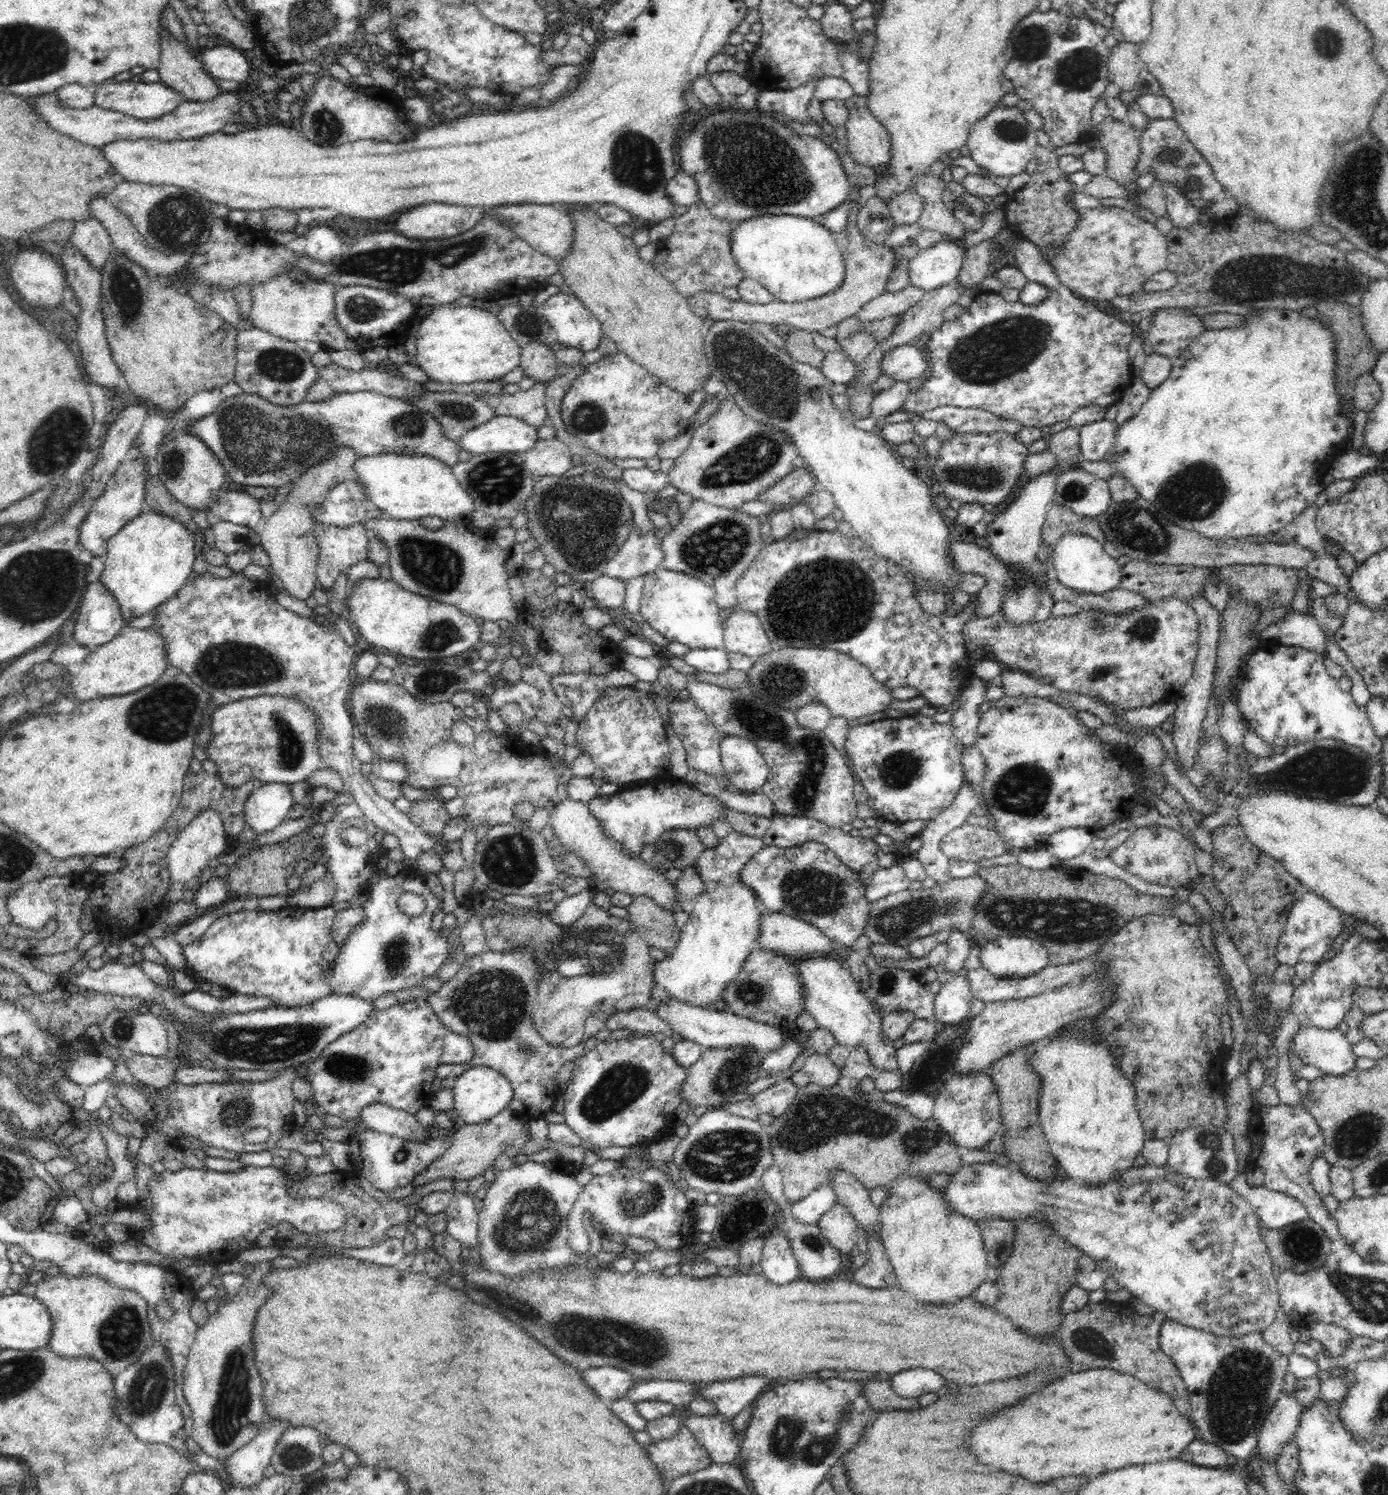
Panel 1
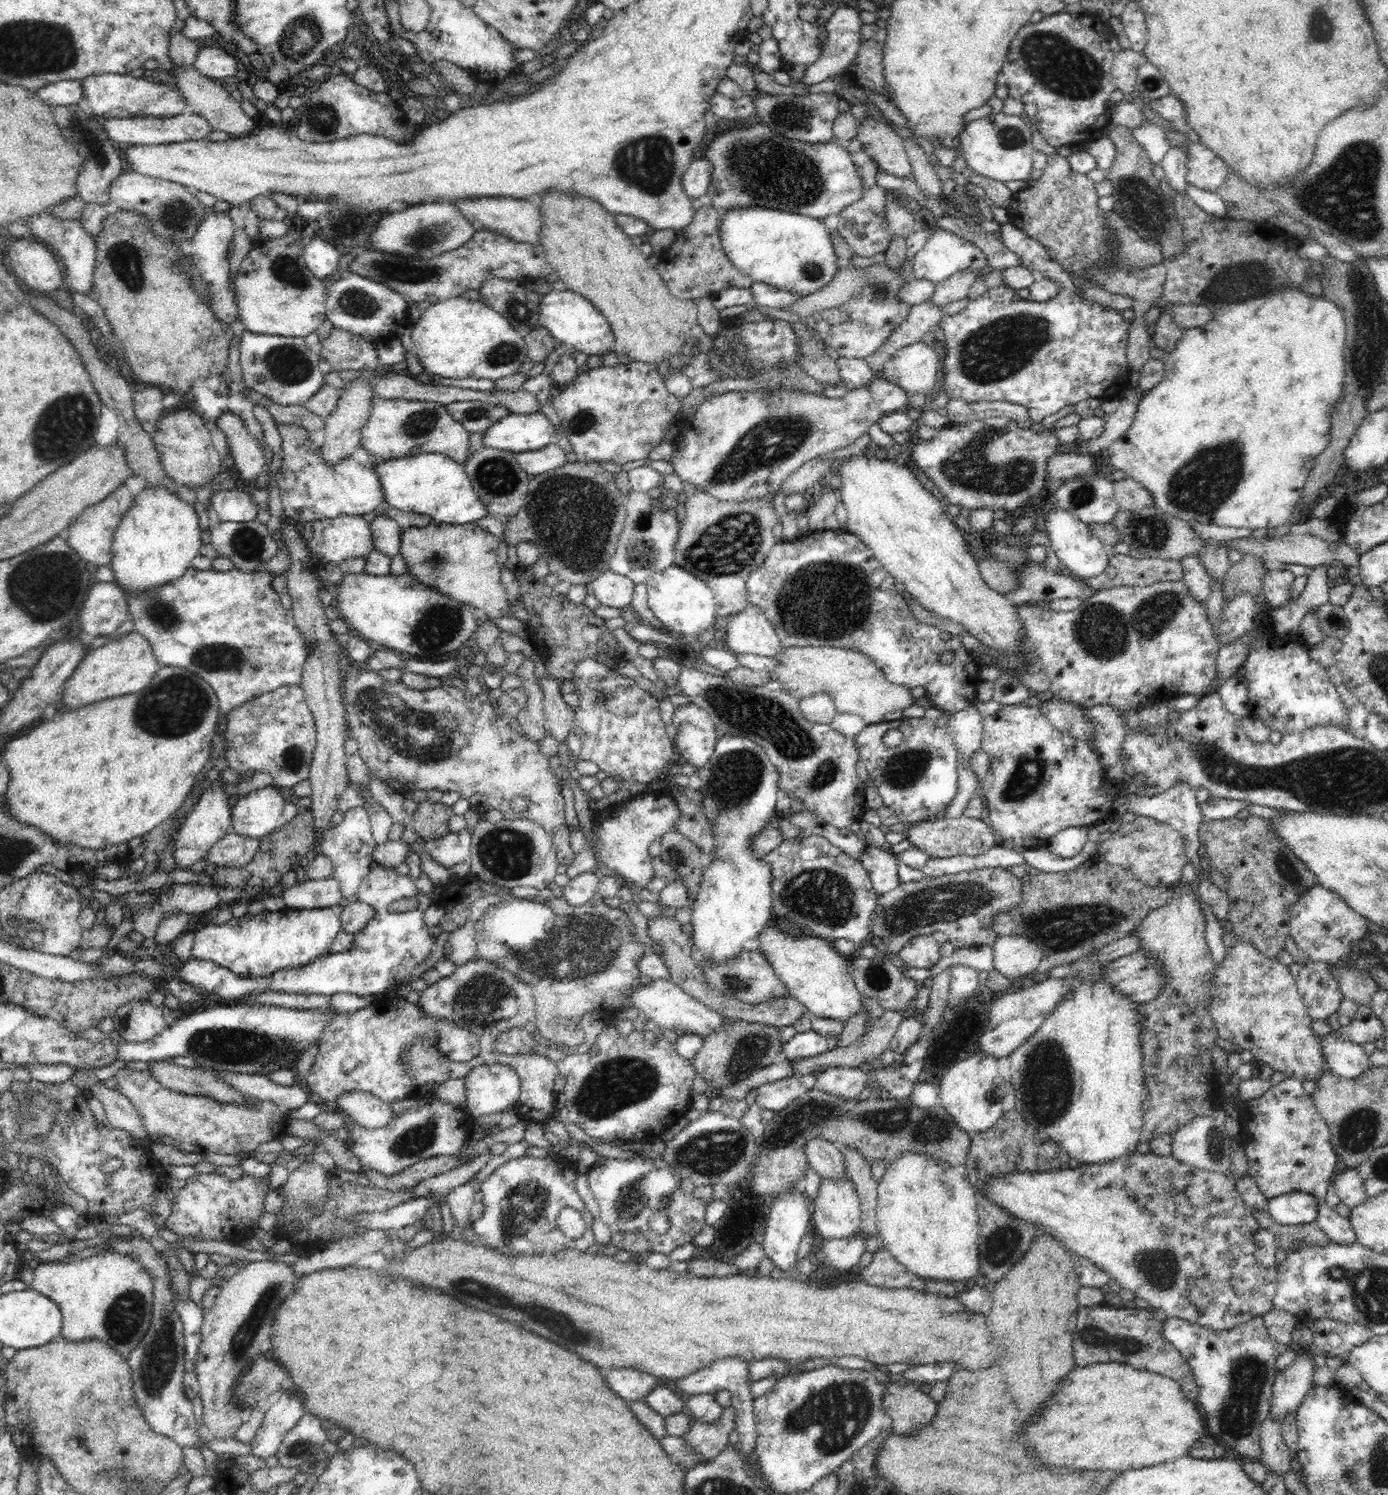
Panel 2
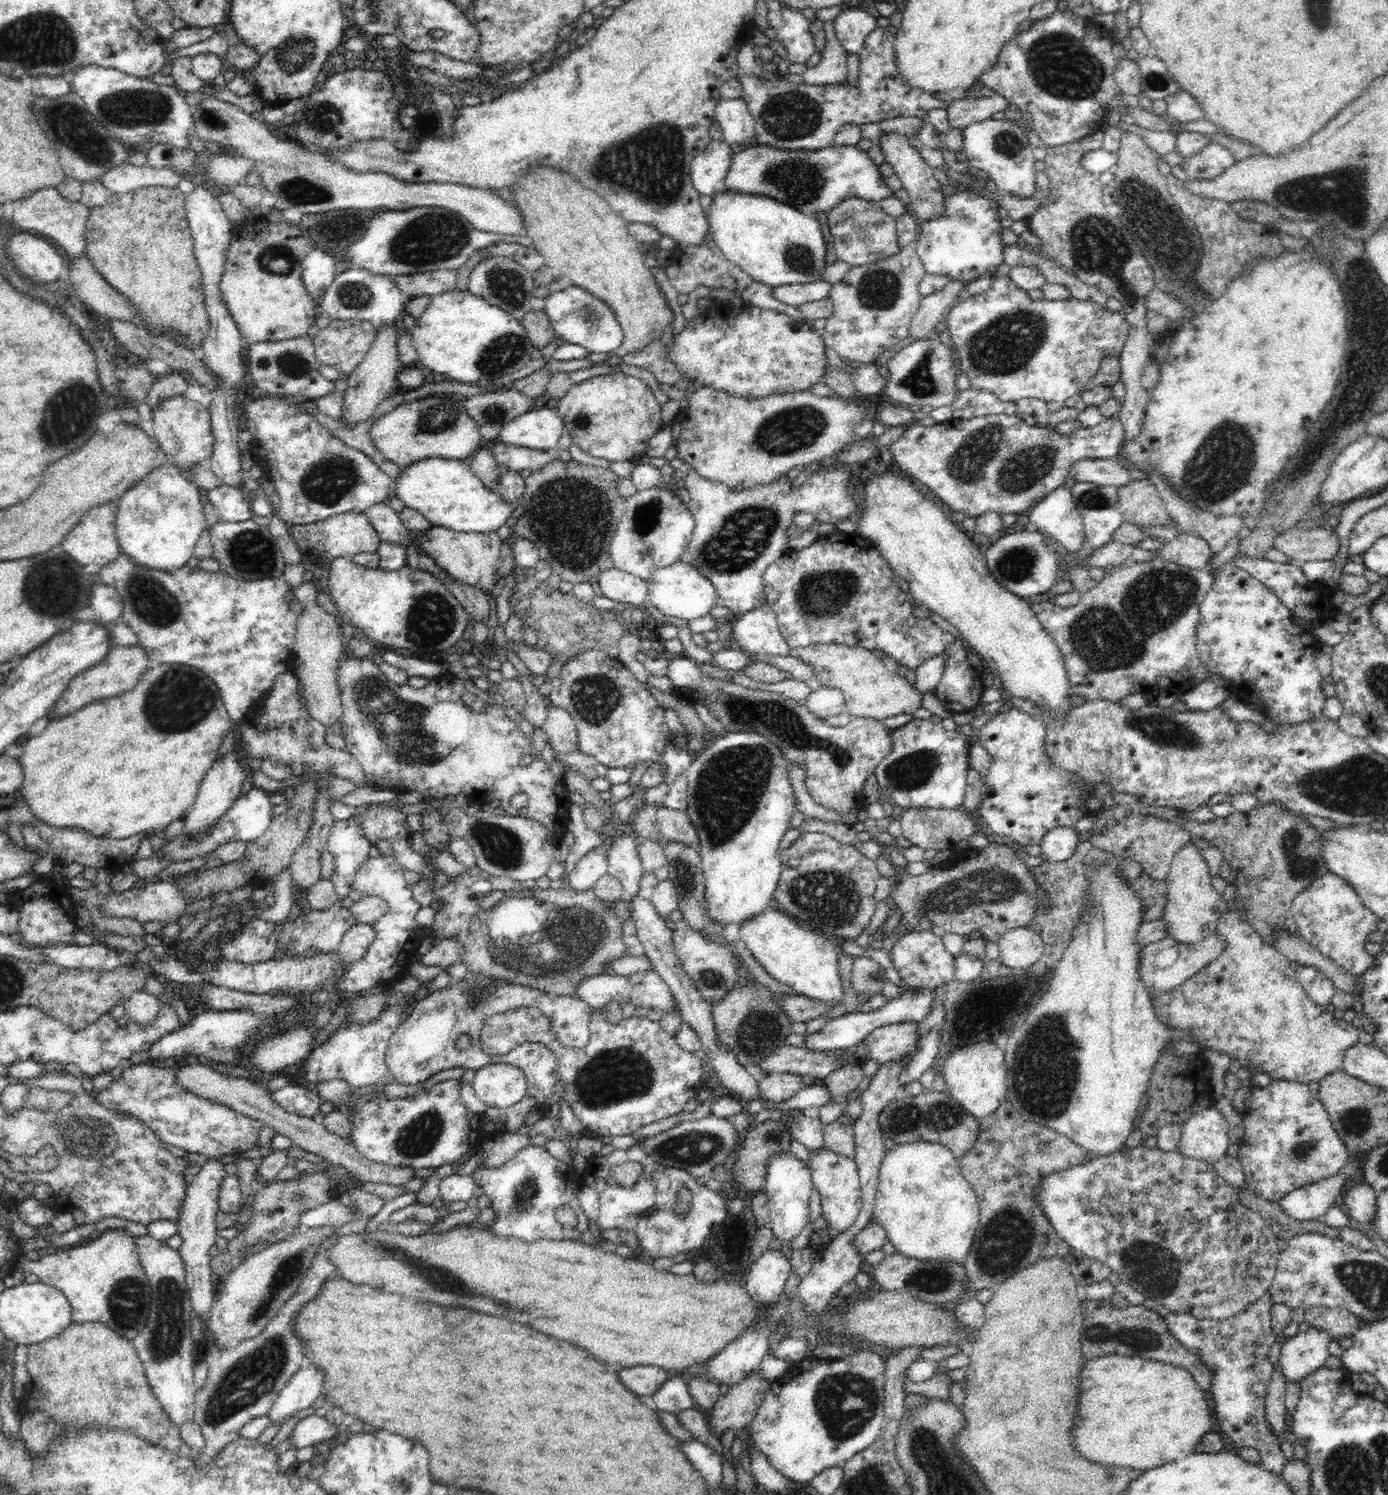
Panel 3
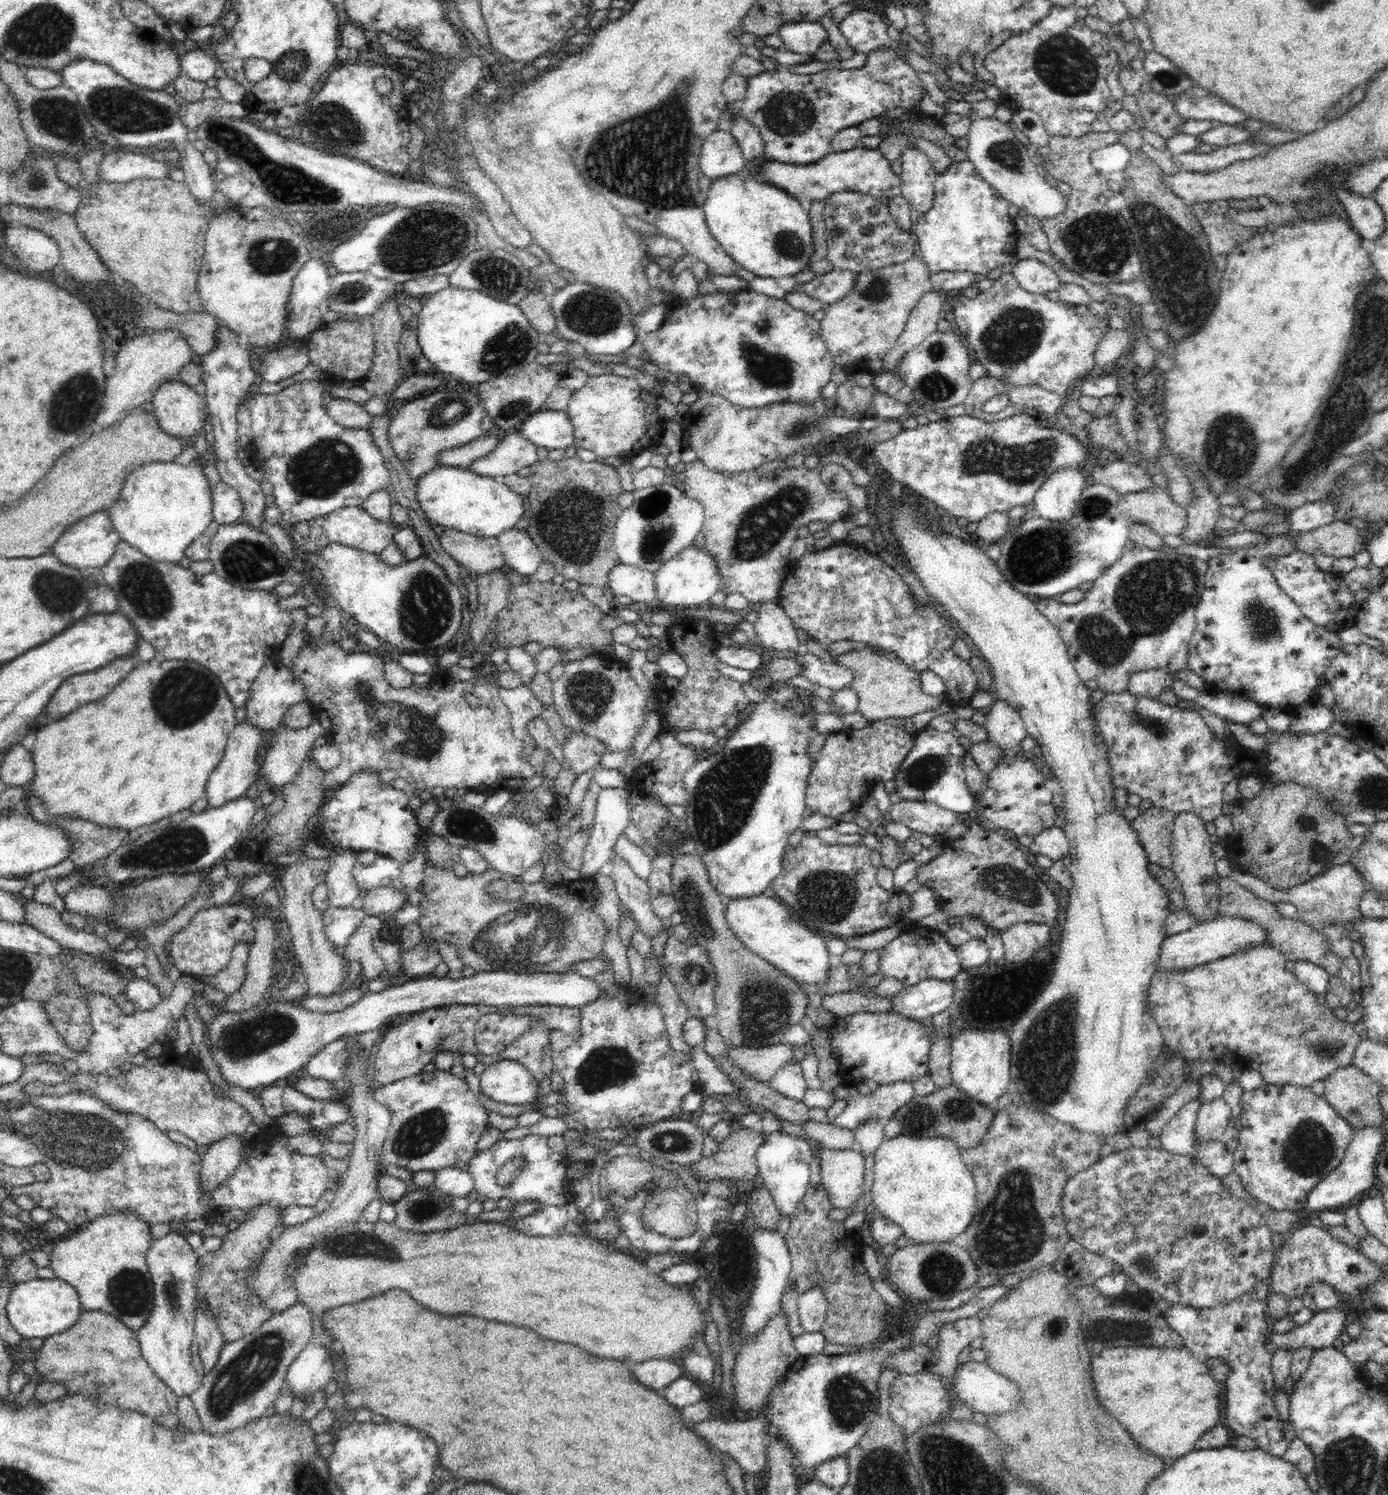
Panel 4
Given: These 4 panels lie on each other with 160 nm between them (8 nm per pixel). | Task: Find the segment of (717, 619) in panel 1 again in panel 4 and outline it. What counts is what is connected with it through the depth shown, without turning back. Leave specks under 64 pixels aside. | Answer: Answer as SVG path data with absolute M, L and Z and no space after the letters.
M692 544L675 554L668 562L664 562L664 565L654 574L658 600L662 602L662 607L668 610L676 606L691 609L700 608L700 606L708 607L710 598L718 592L722 584L719 572L712 555L706 549Z

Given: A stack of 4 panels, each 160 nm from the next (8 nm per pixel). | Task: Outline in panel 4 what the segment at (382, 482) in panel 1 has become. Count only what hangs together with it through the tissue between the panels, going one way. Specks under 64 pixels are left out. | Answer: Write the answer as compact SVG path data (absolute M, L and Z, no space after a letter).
M437 465L416 482L416 500L438 530L449 528L477 537L497 537L514 527L526 513L526 500L500 479L455 466Z

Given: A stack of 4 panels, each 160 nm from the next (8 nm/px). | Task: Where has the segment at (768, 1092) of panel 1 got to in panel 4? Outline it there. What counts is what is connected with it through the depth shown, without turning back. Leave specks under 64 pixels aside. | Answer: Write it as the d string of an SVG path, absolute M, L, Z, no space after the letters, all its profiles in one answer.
M796 1060L786 1062L768 1083L778 1094L797 1101L803 1100L804 1093L810 1086L804 1076L801 1062Z

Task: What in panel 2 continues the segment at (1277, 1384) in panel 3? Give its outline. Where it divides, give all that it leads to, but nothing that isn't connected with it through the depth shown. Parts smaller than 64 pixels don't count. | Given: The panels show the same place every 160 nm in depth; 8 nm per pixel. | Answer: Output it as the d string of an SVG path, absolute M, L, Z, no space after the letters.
M1266 1418L1266 1420L1261 1424L1261 1457L1259 1458L1259 1461L1262 1463L1262 1466L1267 1468L1268 1474L1284 1476L1284 1474L1286 1474L1294 1464L1289 1456L1288 1447L1286 1446L1284 1437L1282 1436L1281 1424L1282 1422L1279 1422L1279 1420L1272 1420L1271 1418Z

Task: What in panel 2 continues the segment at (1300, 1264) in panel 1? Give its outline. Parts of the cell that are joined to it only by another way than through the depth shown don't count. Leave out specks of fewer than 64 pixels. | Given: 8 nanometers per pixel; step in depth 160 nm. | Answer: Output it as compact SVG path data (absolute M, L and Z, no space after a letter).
M1267 1208L1252 1210L1259 1225L1272 1232L1275 1237L1277 1250L1284 1250L1287 1254L1308 1246L1328 1246L1331 1242L1324 1229L1315 1220L1308 1224L1283 1225L1271 1219Z

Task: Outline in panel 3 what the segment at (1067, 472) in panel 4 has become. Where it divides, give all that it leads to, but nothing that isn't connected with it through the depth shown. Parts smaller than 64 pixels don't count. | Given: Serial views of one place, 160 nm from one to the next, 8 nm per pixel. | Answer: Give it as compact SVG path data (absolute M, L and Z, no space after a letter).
M1070 482L1046 494L1023 516L1042 528L1065 552L1078 552L1084 546L1084 523L1071 495Z

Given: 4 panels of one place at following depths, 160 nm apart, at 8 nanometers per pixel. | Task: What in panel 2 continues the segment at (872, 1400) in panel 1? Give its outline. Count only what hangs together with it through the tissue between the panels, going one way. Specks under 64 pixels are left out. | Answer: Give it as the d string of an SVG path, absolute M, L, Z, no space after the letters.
M898 1378L885 1384L883 1409L896 1435L907 1435L927 1425L937 1413L939 1402L920 1391L918 1386Z

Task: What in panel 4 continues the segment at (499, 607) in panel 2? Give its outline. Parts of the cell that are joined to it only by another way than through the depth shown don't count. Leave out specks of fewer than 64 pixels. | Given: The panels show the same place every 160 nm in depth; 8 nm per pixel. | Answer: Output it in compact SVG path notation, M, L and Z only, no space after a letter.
M443 528L439 530L438 540L450 557L464 566L464 572L472 576L483 575L505 565L497 537L477 537Z

